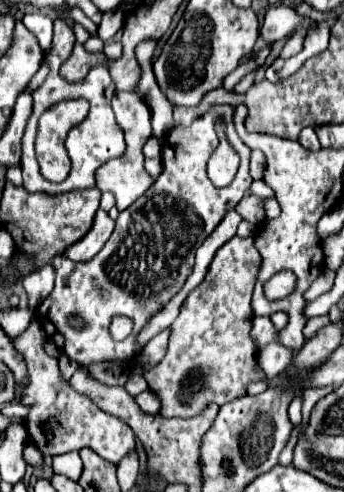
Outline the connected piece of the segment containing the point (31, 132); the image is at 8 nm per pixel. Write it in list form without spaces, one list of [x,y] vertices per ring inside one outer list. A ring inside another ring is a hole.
[[[57,18],[55,24],[53,24],[53,42],[51,42],[51,48],[49,52],[45,54],[45,62],[49,64],[49,74],[45,78],[45,82],[33,92],[33,114],[27,122],[27,128],[25,128],[25,136],[23,136],[23,158],[21,158],[21,168],[23,168],[23,186],[31,192],[45,192],[47,194],[59,194],[63,192],[69,192],[69,190],[75,190],[75,188],[95,188],[95,170],[105,164],[107,160],[111,158],[117,158],[125,152],[125,140],[123,140],[123,132],[121,128],[117,126],[115,118],[113,118],[113,110],[111,110],[111,98],[115,94],[115,86],[113,86],[113,80],[109,76],[109,70],[105,66],[93,66],[85,78],[83,84],[69,84],[65,82],[61,76],[59,76],[59,66],[69,58],[71,50],[75,46],[75,34],[73,34],[73,28]],[[65,98],[87,98],[89,104],[91,104],[91,110],[89,110],[89,116],[79,124],[75,126],[69,134],[67,134],[67,140],[65,140],[65,148],[67,148],[67,154],[71,158],[71,172],[69,176],[61,183],[49,182],[41,176],[39,172],[39,162],[37,162],[37,156],[35,156],[35,138],[37,138],[37,122],[41,118],[41,114],[53,106],[57,100],[65,100]]]

